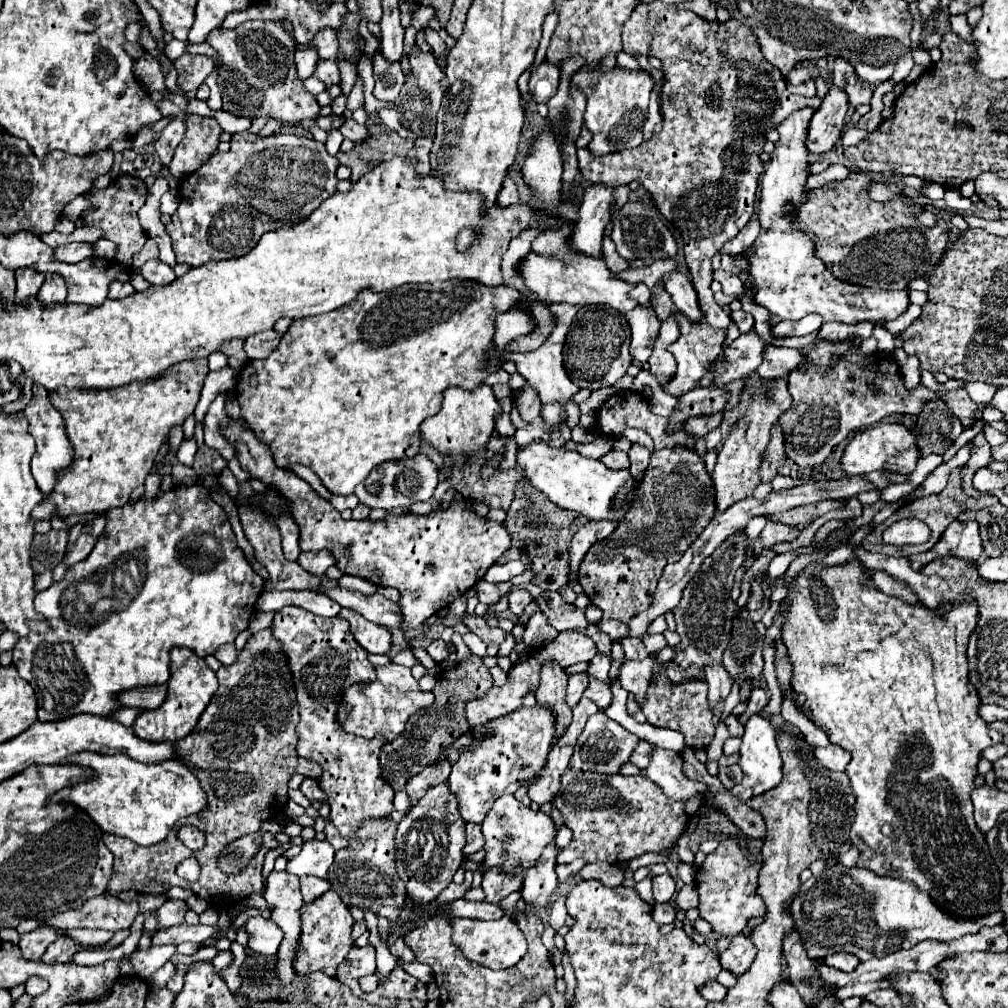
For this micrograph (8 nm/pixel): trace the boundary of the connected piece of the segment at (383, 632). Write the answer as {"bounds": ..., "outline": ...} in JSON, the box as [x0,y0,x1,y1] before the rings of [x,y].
{"bounds":[340,609,392,653],"outline":[[[342,609],[340,617],[350,623],[350,631],[362,649],[366,649],[368,653],[388,653],[392,641],[386,627],[376,625],[364,619],[360,613],[348,611],[348,609]]]}

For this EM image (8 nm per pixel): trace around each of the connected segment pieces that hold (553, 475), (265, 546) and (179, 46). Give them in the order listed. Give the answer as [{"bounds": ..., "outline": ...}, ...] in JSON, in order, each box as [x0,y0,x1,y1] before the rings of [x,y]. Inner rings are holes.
[{"bounds":[516,443,636,521],"outline":[[[530,443],[526,447],[520,447],[518,457],[516,457],[516,465],[522,467],[522,471],[530,479],[532,487],[542,491],[554,505],[568,509],[568,511],[576,511],[592,521],[600,521],[600,519],[622,521],[628,511],[628,505],[636,497],[636,483],[632,481],[632,475],[628,469],[612,471],[602,461],[586,459],[576,451],[554,449],[548,443]],[[622,485],[628,489],[628,501],[626,501],[624,509],[612,511],[610,509],[612,499]]]},{"bounds":[238,505,320,591],"outline":[[[238,505],[238,515],[240,515],[240,523],[242,523],[242,529],[246,533],[246,539],[250,541],[250,545],[254,547],[256,551],[256,559],[268,569],[270,573],[270,581],[266,583],[266,591],[272,591],[272,589],[278,589],[278,591],[284,591],[284,589],[294,589],[294,591],[300,591],[300,589],[316,589],[316,583],[320,583],[320,579],[316,575],[308,575],[308,571],[304,571],[298,563],[294,561],[288,561],[284,555],[282,555],[282,545],[280,545],[280,531],[276,527],[276,523],[268,521],[268,515],[264,511],[260,511],[258,507],[252,507],[252,505]]]},{"bounds":[164,39,186,59],"outline":[[[170,39],[170,41],[166,43],[166,47],[164,47],[164,55],[166,55],[168,59],[176,59],[178,55],[184,53],[184,49],[186,49],[186,43],[184,43],[184,41]]]}]

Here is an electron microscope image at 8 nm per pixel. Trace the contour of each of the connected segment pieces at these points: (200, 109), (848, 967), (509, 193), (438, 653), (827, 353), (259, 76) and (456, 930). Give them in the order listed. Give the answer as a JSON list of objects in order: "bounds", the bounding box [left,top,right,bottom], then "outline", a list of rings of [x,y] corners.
[{"bounds":[184,99,216,117],"outline":[[[190,99],[190,103],[188,103],[188,107],[184,109],[184,113],[186,113],[186,117],[188,117],[188,115],[212,115],[212,113],[216,113],[216,111],[208,109],[208,105],[202,103],[202,101],[198,101],[198,99]]]},{"bounds":[826,953,860,973],"outline":[[[836,953],[836,955],[830,955],[830,957],[826,957],[826,959],[828,959],[828,965],[830,965],[830,967],[840,969],[840,971],[846,971],[846,973],[854,971],[856,965],[860,963],[858,957],[848,955],[848,953]]]},{"bounds":[498,177,520,207],"outline":[[[506,177],[504,179],[504,187],[502,187],[502,191],[500,191],[500,195],[498,195],[498,205],[500,207],[510,207],[510,205],[518,205],[520,203],[520,197],[518,197],[518,187],[516,187],[516,183],[512,181],[512,177]]]},{"bounds":[426,639,448,663],"outline":[[[434,639],[434,641],[426,647],[426,651],[428,651],[428,655],[430,655],[436,663],[440,663],[440,661],[444,661],[444,659],[448,657],[448,649],[446,649],[446,643],[444,643],[442,639]]]},{"bounds":[778,341,982,467],"outline":[[[818,341],[804,355],[802,367],[790,371],[788,389],[792,405],[780,415],[778,421],[784,431],[786,457],[798,467],[814,467],[824,463],[832,449],[844,441],[848,433],[876,425],[880,419],[894,413],[918,415],[928,401],[944,401],[964,427],[968,427],[974,413],[982,409],[982,405],[968,397],[966,389],[932,391],[924,385],[918,385],[912,391],[906,389],[900,365],[892,353],[876,351],[872,355],[864,355],[860,349],[852,349],[852,341]]]},{"bounds":[208,21,320,127],"outline":[[[244,21],[236,29],[214,29],[208,39],[210,47],[218,57],[218,87],[222,93],[222,109],[234,117],[246,117],[250,121],[258,117],[278,119],[284,127],[300,127],[304,119],[316,119],[320,115],[320,105],[312,93],[302,85],[302,79],[296,75],[294,37],[282,27],[280,21]]]},{"bounds":[448,917,526,969],"outline":[[[454,917],[448,923],[452,925],[452,943],[464,953],[464,957],[468,957],[478,965],[484,965],[490,969],[508,969],[508,967],[514,967],[526,955],[524,935],[520,935],[520,929],[514,929],[514,923],[510,917],[504,917],[498,921]]]}]

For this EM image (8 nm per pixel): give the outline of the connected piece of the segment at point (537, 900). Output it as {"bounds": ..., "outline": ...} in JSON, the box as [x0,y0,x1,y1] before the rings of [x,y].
{"bounds":[522,841,558,907],"outline":[[[552,841],[550,847],[542,853],[542,857],[534,863],[532,869],[526,871],[522,899],[536,905],[536,907],[550,907],[550,897],[558,885],[556,877],[556,843]]]}

